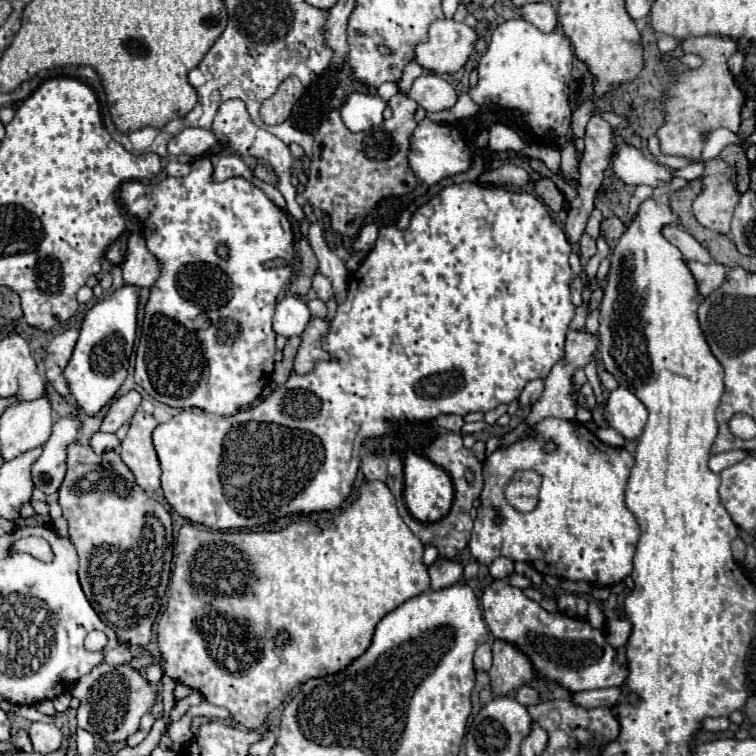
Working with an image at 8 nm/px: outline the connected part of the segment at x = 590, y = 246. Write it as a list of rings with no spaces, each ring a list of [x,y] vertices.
[[[585,232],[580,238],[579,249],[581,259],[583,259],[583,261],[591,259],[591,257],[597,253],[597,249],[595,249],[595,241],[593,241],[593,239],[591,239],[591,237],[589,237],[589,235]]]

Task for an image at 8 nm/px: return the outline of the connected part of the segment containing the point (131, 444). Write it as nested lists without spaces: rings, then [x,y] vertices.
[[[139,409],[131,419],[131,429],[127,437],[121,443],[123,463],[133,471],[137,485],[147,493],[155,493],[161,487],[161,467],[151,443],[151,433],[155,427],[157,421],[153,419],[153,415]]]

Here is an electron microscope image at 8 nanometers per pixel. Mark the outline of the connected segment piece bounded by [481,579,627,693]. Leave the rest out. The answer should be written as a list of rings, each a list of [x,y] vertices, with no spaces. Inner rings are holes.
[[[495,579],[483,589],[481,609],[495,639],[513,643],[523,655],[527,655],[539,677],[563,685],[569,693],[613,685],[619,687],[627,679],[627,669],[617,663],[615,649],[605,641],[603,631],[591,627],[587,619],[545,611],[537,601],[525,597],[521,589],[513,587],[509,579]]]

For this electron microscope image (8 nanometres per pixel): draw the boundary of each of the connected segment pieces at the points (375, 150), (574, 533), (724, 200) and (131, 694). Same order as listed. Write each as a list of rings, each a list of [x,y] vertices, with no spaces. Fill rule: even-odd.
[[[401,93],[391,97],[387,103],[393,109],[393,117],[383,121],[379,127],[353,133],[343,125],[339,111],[331,111],[327,121],[323,121],[315,133],[309,183],[305,191],[297,195],[297,203],[309,203],[329,213],[333,229],[345,237],[355,237],[359,233],[365,217],[377,201],[387,195],[405,195],[417,185],[417,177],[407,165],[407,151],[411,133],[425,117],[425,109]]]
[[[545,419],[537,427],[535,437],[521,437],[505,449],[497,449],[483,467],[485,487],[481,493],[481,507],[471,531],[469,551],[473,559],[483,565],[491,565],[495,557],[507,557],[523,561],[537,569],[541,575],[555,575],[559,579],[589,581],[601,587],[611,587],[623,581],[633,571],[633,555],[639,541],[639,525],[633,513],[625,507],[625,487],[633,467],[633,455],[627,449],[617,449],[601,443],[583,423],[571,423],[565,419]],[[547,443],[555,445],[555,451],[547,453]],[[517,471],[535,471],[543,477],[537,507],[529,513],[521,513],[505,499],[505,487]],[[495,513],[503,515],[501,523],[495,523]]]
[[[709,159],[709,167],[707,167],[707,161],[703,165],[705,165],[705,171],[703,171],[703,177],[701,177],[701,193],[693,201],[693,213],[695,213],[697,221],[703,227],[709,227],[709,229],[729,237],[731,235],[733,209],[739,203],[739,193],[737,193],[733,181],[731,181],[731,173],[733,171],[731,171],[731,167],[727,163],[711,165],[711,159]]]
[[[99,663],[91,673],[81,677],[69,693],[81,699],[81,707],[77,709],[79,727],[89,731],[95,739],[105,739],[107,743],[125,741],[139,729],[139,719],[155,705],[157,691],[155,687],[131,665],[111,667],[107,663]]]

